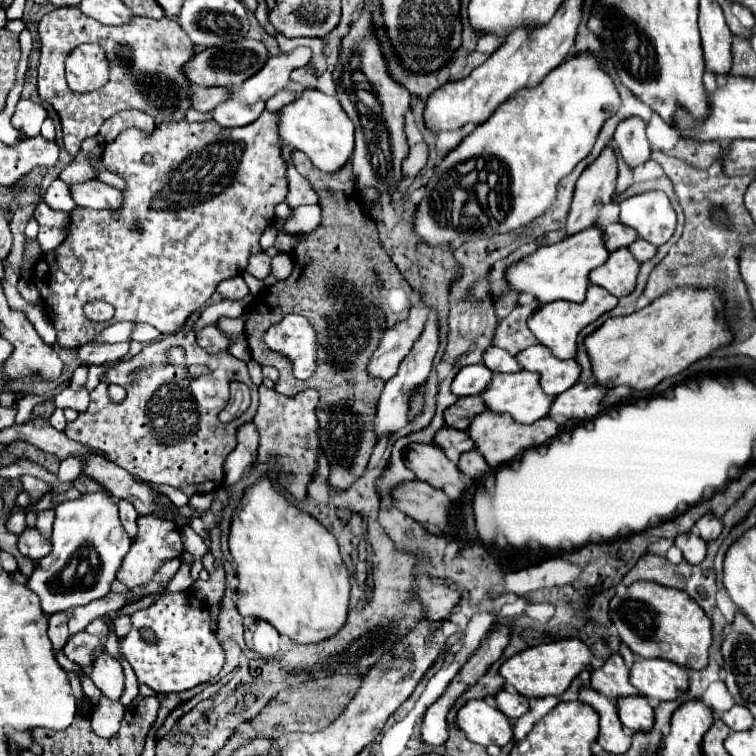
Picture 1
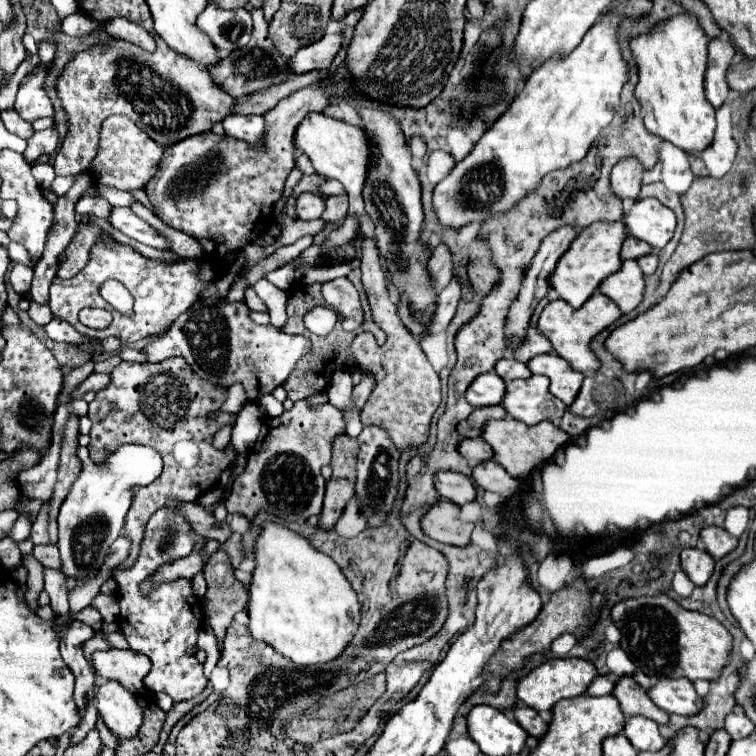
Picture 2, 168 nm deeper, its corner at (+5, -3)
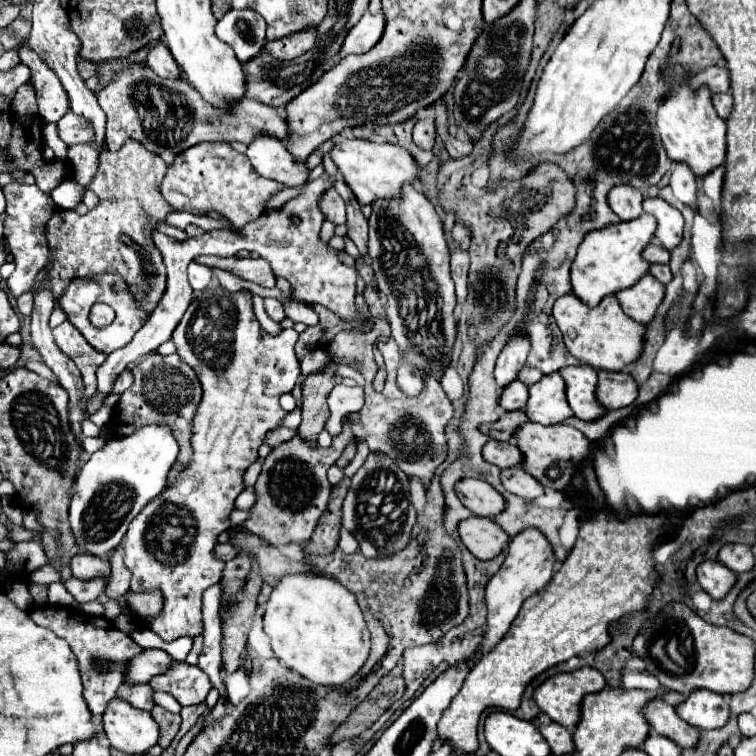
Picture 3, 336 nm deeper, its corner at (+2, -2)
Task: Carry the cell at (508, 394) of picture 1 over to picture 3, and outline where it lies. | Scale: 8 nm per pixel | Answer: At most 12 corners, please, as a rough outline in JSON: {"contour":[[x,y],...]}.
{"contour":[[562,375],[530,387],[526,415],[556,425],[574,415]]}

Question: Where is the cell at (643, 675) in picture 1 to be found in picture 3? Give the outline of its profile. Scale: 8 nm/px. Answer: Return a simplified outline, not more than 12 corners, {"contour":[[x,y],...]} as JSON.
{"contour":[[692,691],[676,711],[692,727],[724,727],[726,697]]}

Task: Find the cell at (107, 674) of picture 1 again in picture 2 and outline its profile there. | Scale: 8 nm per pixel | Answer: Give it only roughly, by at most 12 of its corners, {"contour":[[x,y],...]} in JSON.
{"contour":[[115,680],[95,688],[97,710],[119,738],[143,722],[135,694]]}

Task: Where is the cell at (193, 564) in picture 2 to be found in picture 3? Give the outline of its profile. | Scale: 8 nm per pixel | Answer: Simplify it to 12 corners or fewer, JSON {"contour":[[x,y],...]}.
{"contour":[[232,543],[216,547],[216,557],[222,561],[234,559],[238,551]]}

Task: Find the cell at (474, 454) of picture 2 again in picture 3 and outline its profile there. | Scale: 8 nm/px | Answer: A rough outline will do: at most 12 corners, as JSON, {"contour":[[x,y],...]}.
{"contour":[[492,439],[484,459],[500,469],[518,467],[522,453],[512,443]]}

